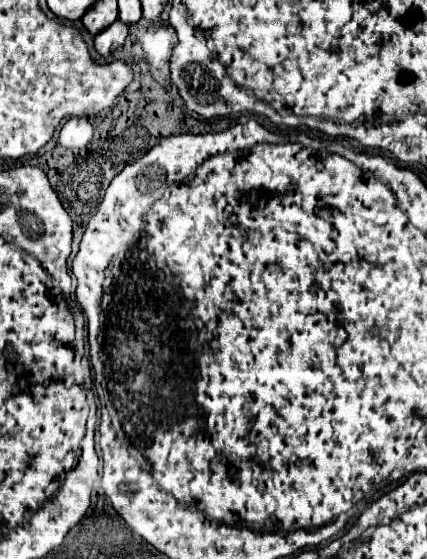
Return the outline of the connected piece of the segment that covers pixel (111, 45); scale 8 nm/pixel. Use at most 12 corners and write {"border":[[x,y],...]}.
{"border":[[116,19],[96,33],[94,45],[108,55],[124,45],[128,23]]}

